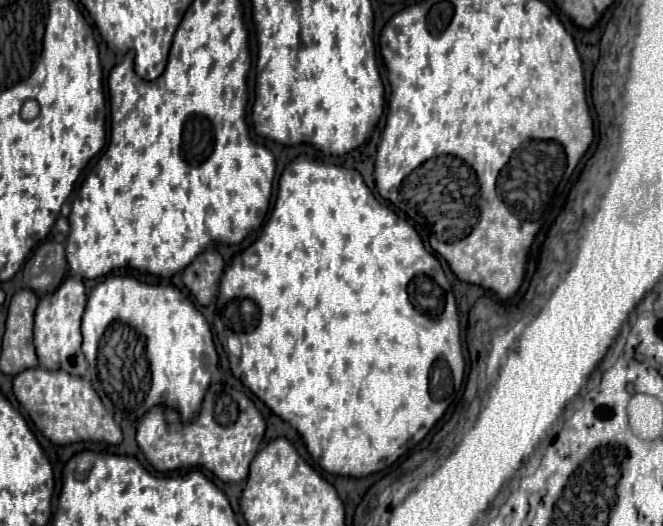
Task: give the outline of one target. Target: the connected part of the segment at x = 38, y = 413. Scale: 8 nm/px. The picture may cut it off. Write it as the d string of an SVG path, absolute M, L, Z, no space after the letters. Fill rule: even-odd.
M46 368L24 370L14 378L14 394L30 420L34 420L34 426L54 444L104 442L118 446L122 442L122 430L100 402L92 384L82 376L72 376L64 370L52 372Z

